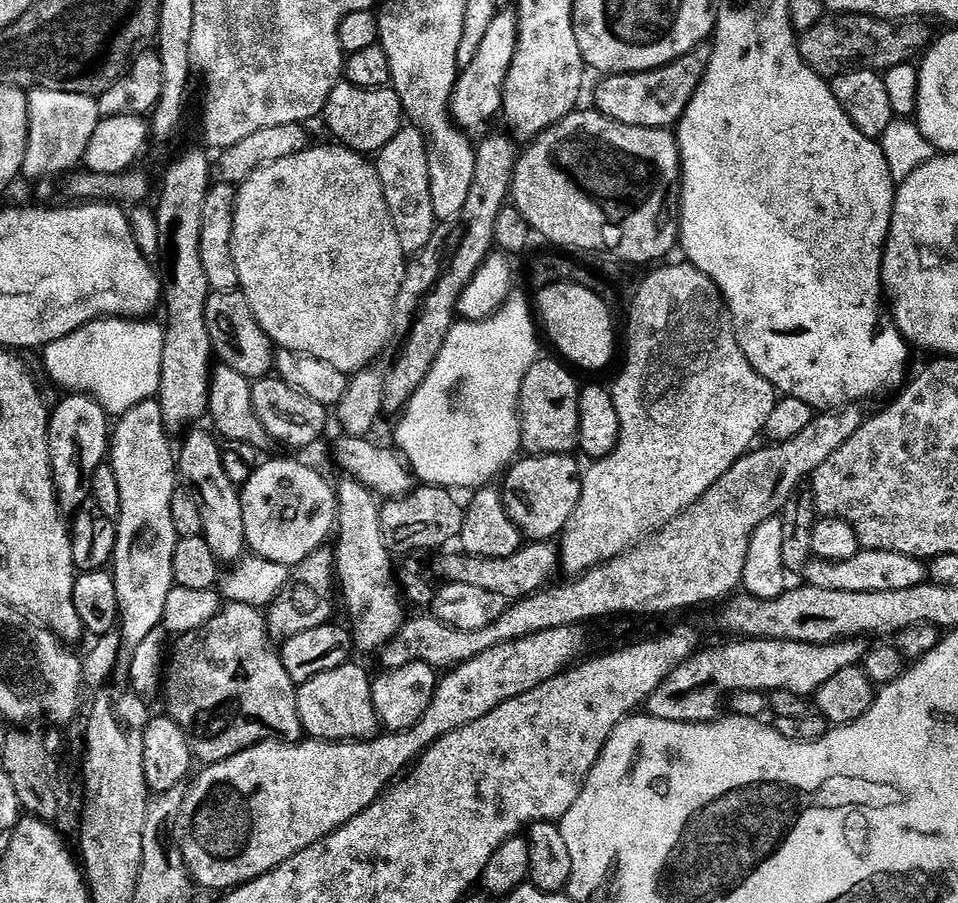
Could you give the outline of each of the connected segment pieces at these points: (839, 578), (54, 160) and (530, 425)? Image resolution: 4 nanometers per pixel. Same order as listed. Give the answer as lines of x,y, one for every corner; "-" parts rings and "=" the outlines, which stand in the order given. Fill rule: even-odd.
861,550
844,561
809,559
804,568
803,583
818,590
850,590
851,592
897,592
925,583
926,564
923,559
903,556
886,550
=
31,89
28,95
28,144
23,177
40,180
56,176
80,164
88,152
90,139
101,122
97,99
68,95
64,91
=
537,359
527,372
520,391
521,449
531,456
565,455
579,439
580,384
559,359
544,359

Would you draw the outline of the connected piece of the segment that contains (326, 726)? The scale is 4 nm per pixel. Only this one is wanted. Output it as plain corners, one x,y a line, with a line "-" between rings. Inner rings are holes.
356,662
326,670
318,678
310,678
296,690
300,727
311,739
333,742
367,742
381,731
380,719
374,710
372,680

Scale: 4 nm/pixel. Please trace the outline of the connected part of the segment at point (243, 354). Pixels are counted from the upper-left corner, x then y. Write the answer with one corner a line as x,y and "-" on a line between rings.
237,291
211,293
207,300
206,320
213,353
225,367
237,371
253,382
271,375
275,365
274,346
254,318
243,293

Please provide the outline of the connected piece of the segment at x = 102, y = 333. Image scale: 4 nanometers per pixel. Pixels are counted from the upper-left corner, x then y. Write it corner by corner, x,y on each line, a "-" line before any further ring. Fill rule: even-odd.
105,318
95,320
62,339
63,344
68,344
68,348
64,348
64,352
68,352
68,356
64,356
64,372
68,372
68,380
76,376
76,394
94,398
107,415
114,418
153,399
160,390
165,329
152,322

